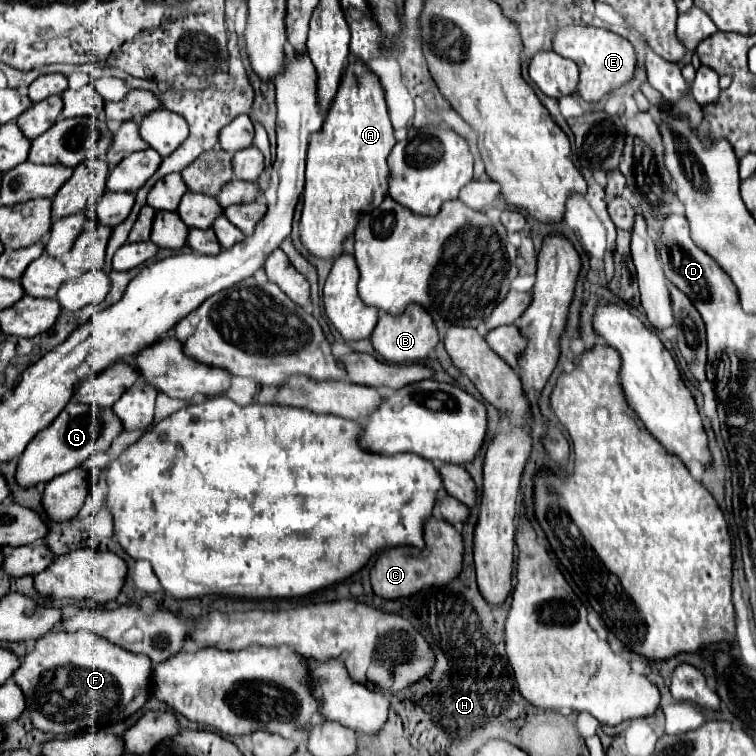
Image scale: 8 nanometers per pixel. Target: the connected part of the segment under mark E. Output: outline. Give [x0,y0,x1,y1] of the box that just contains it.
[552,26,636,102]

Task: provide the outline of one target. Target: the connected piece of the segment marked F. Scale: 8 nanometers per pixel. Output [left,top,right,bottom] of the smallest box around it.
[12,630,152,734]

